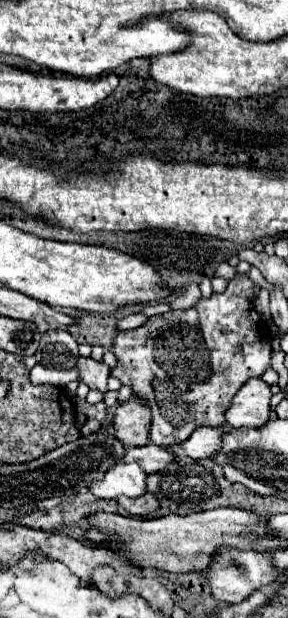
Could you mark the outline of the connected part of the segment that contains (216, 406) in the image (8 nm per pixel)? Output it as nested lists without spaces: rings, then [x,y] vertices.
[[[237,273],[223,293],[213,293],[207,299],[201,297],[199,303],[187,311],[169,311],[149,317],[145,325],[125,331],[127,341],[121,341],[121,333],[117,333],[113,339],[117,365],[111,369],[111,375],[123,385],[129,385],[133,393],[151,409],[151,441],[155,445],[167,447],[173,443],[183,443],[197,427],[203,425],[225,427],[225,411],[239,387],[251,377],[261,377],[271,367],[271,337],[267,323],[253,307],[253,293],[253,281],[247,275]]]

